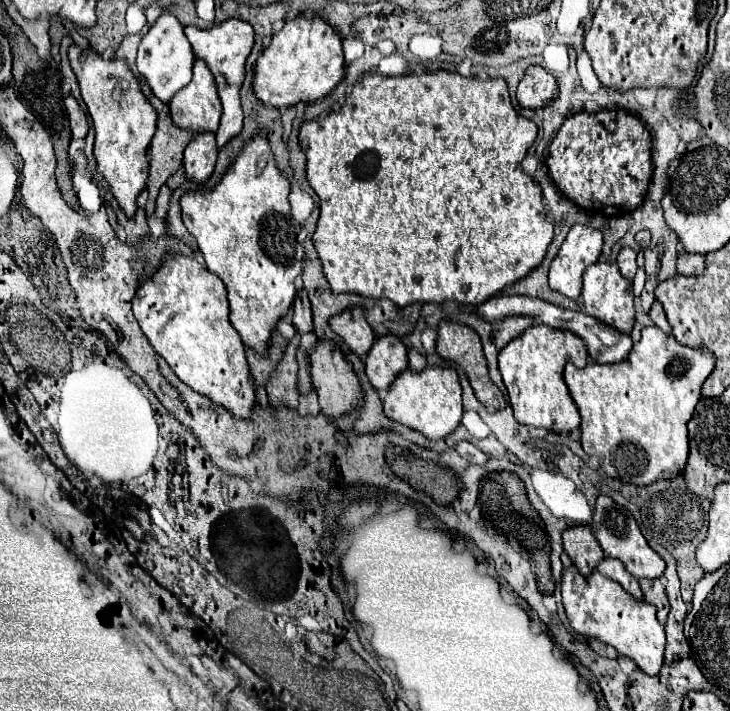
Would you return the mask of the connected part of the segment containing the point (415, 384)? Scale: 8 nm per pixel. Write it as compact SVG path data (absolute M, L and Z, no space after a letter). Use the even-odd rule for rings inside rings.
M409 368L403 370L385 396L383 412L391 422L417 430L427 440L437 442L447 438L461 424L463 416L461 386L457 372L451 368L425 368L421 372L413 372Z

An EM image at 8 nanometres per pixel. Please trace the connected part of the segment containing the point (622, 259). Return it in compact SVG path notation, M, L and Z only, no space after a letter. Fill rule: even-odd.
M623 248L619 252L619 256L617 256L617 266L619 266L623 278L627 278L627 280L633 280L635 274L637 274L637 268L639 266L637 266L635 258L637 258L637 254L631 248Z

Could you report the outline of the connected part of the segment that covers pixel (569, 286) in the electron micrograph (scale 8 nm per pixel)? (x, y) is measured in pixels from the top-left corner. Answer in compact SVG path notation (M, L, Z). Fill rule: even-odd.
M583 224L571 226L557 258L551 262L549 286L551 290L579 300L581 294L581 276L587 266L595 264L601 256L603 234Z

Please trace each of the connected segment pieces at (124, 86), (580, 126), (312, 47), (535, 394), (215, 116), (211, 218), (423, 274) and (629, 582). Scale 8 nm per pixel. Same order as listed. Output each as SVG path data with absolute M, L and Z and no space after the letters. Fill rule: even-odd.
M75 44L69 48L69 60L93 120L97 172L103 174L111 186L111 192L127 218L135 218L137 196L147 186L149 178L147 148L155 136L157 112L143 96L133 72L119 58L103 60L97 52L83 50Z
M621 108L599 110L597 114L579 112L569 116L559 128L555 140L549 146L549 156L545 164L549 168L549 176L555 182L555 186L563 192L565 198L575 202L577 206L585 210L599 210L599 212L605 212L607 216L633 212L643 202L651 174L653 174L651 136L637 116Z
M295 16L273 34L271 44L263 50L255 66L253 92L273 108L295 106L297 102L315 102L325 98L345 76L341 36L321 18Z
M543 324L527 328L523 334L519 334L519 338L511 340L499 352L499 372L503 376L513 414L519 424L547 428L549 432L557 434L567 434L579 426L581 418L577 406L563 380L563 368L569 362L577 368L587 364L587 348L583 340L579 340L579 336L573 332L555 330Z
M195 60L193 80L173 96L169 110L175 126L181 126L183 130L193 130L195 134L217 132L221 120L221 102L213 74L205 62Z
M255 134L255 138L243 148L235 164L227 170L223 180L209 192L189 192L181 198L183 222L191 236L197 240L199 250L205 256L207 270L219 276L227 286L229 308L231 308L231 324L239 330L243 344L257 354L267 356L271 334L277 328L277 322L289 312L293 306L297 286L295 280L303 270L303 244L299 244L297 236L301 232L301 224L291 216L291 208L287 202L289 180L275 166L273 154L269 150L265 134Z
M447 70L403 76L381 76L365 72L361 80L353 86L339 112L331 112L325 118L303 122L299 132L299 144L303 154L307 156L307 180L319 196L321 208L313 242L331 290L335 294L343 292L359 294L365 298L389 298L401 308L415 302L443 304L445 300L455 300L465 306L477 306L479 302L493 298L507 284L523 278L527 272L531 272L531 268L539 266L549 242L553 240L553 224L545 220L545 206L541 204L539 184L521 170L521 160L535 142L535 136L537 126L515 112L503 78L463 78L461 74Z
M603 558L603 562L597 566L597 570L599 570L603 576L607 576L607 578L619 582L619 584L621 584L621 586L623 586L635 600L643 600L639 582L637 582L637 580L623 568L621 562L611 560L611 558Z

